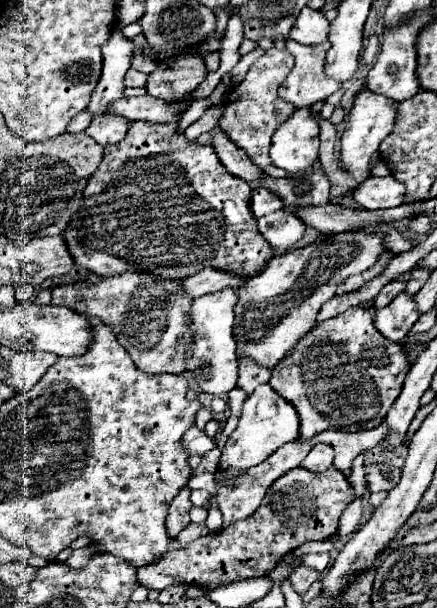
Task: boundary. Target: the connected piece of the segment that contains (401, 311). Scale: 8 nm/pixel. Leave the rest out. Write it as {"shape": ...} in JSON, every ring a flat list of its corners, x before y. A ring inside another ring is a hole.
{"shape":[[401,292,399,296,395,296,395,300,391,300,391,304,387,304,381,310,375,310,373,320,375,320,375,328,385,338,389,338,391,342,401,342,409,332,409,328,417,322,417,318,419,312,413,298]]}

